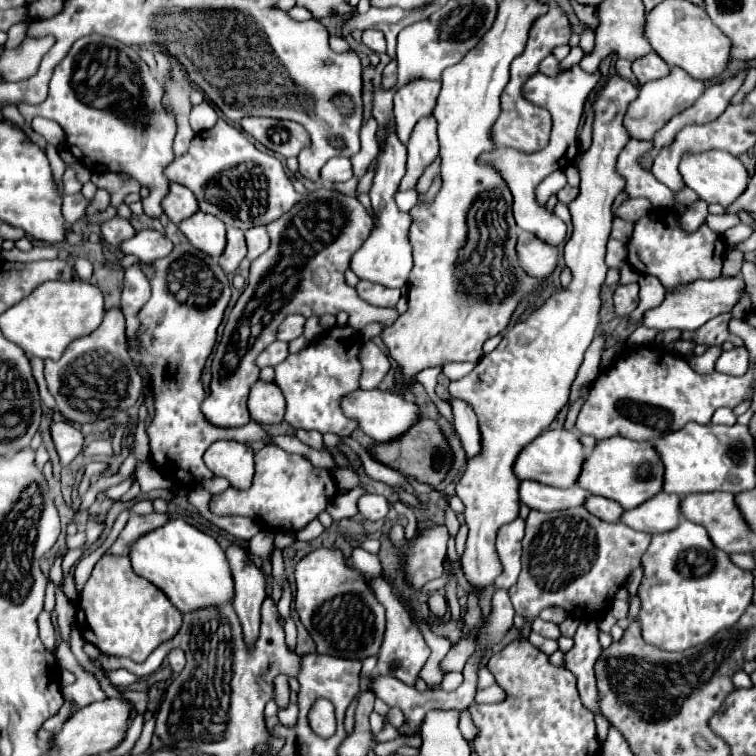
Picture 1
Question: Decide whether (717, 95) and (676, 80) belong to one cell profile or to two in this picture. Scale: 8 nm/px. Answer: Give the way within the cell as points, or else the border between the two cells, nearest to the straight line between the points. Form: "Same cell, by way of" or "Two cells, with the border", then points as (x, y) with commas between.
Two cells, with the border (652, 140), (654, 134), (659, 129), (662, 129), (675, 115), (692, 107), (703, 96), (708, 85)

